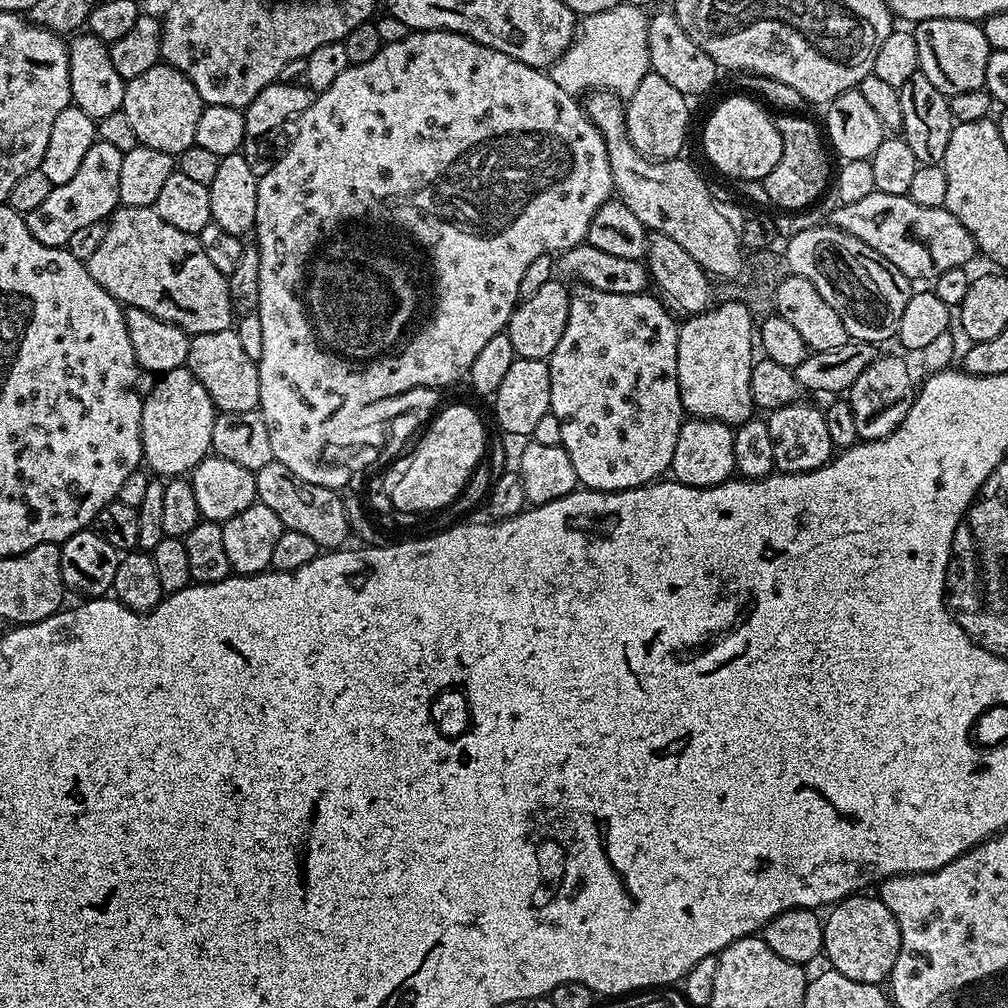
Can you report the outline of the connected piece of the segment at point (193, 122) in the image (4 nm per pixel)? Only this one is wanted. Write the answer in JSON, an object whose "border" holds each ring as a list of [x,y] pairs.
{"border":[[[163,62],[156,64],[146,74],[127,81],[124,86],[122,111],[134,130],[137,141],[145,148],[178,154],[196,142],[198,118],[205,110],[198,90],[186,74]]]}

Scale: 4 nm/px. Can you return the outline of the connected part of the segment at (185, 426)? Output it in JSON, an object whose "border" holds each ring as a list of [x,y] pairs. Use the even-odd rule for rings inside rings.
{"border":[[[187,366],[175,368],[163,373],[157,379],[154,390],[150,391],[149,396],[143,401],[142,450],[143,463],[147,471],[160,478],[180,478],[191,473],[192,469],[197,468],[204,461],[205,456],[212,452],[212,435],[218,413],[210,394],[206,394],[206,386],[202,386],[198,378],[194,378],[194,374]]]}

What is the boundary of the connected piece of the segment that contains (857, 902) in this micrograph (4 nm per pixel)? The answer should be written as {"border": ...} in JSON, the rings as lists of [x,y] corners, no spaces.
{"border":[[[853,894],[840,901],[831,909],[832,912],[823,921],[824,925],[824,950],[823,955],[835,971],[846,974],[846,978],[854,978],[854,982],[866,982],[867,984],[883,985],[891,977],[894,970],[894,962],[898,958],[900,949],[900,927],[890,914],[890,910],[875,895]]]}

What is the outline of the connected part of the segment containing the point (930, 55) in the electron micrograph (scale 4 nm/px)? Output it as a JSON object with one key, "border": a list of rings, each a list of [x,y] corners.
{"border":[[[930,18],[915,25],[914,35],[920,63],[918,71],[926,74],[926,78],[930,78],[945,96],[983,88],[990,49],[983,27],[977,21]]]}

